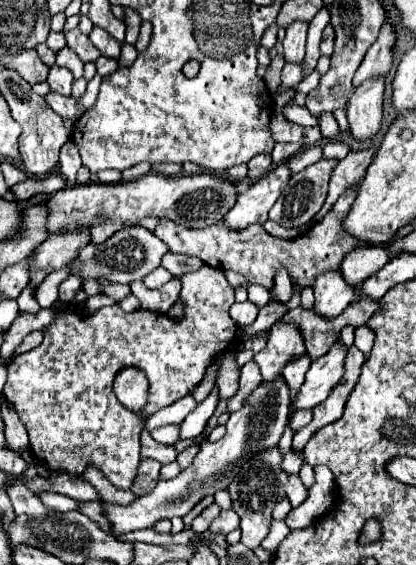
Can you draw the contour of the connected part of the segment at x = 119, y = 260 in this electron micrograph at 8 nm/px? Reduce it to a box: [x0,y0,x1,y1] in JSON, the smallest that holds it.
[72,226,168,284]

